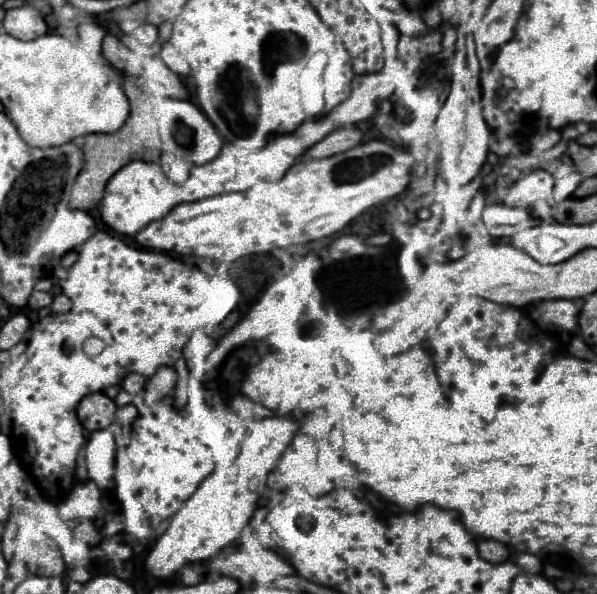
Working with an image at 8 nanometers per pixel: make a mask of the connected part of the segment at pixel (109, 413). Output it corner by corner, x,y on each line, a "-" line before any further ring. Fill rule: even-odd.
99,391
83,397
77,405
77,417
87,431
109,427
115,417
115,411
117,405
113,403
113,399
109,399

